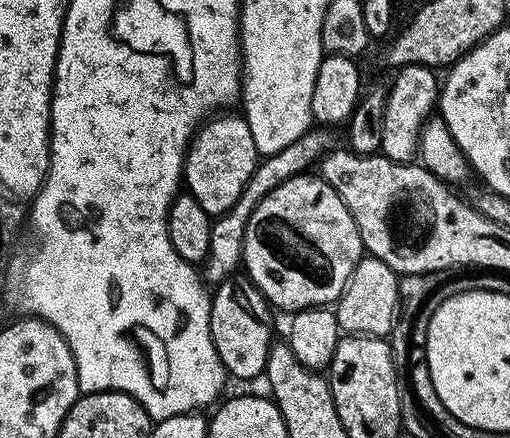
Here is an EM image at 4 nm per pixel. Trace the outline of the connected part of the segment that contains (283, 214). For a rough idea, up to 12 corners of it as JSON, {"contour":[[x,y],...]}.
{"contour":[[319,175],[274,187],[243,268],[277,310],[331,306],[366,253]]}

